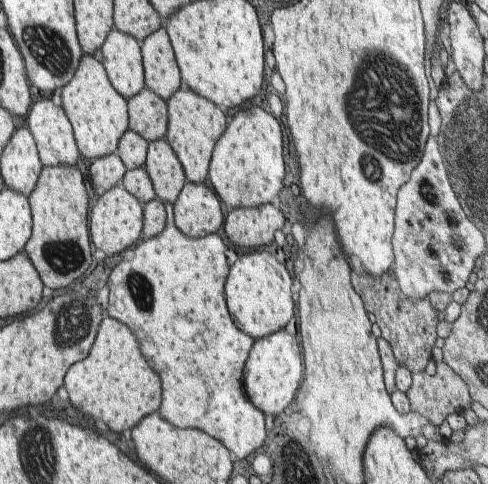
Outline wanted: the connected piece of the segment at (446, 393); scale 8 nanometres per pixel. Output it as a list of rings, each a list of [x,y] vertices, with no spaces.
[[[444,361],[436,363],[436,374],[431,376],[425,370],[424,372],[411,372],[413,383],[407,392],[411,410],[428,418],[434,426],[439,426],[446,418],[456,412],[456,410],[466,410],[472,406],[472,397],[470,396],[466,382],[456,374]]]

